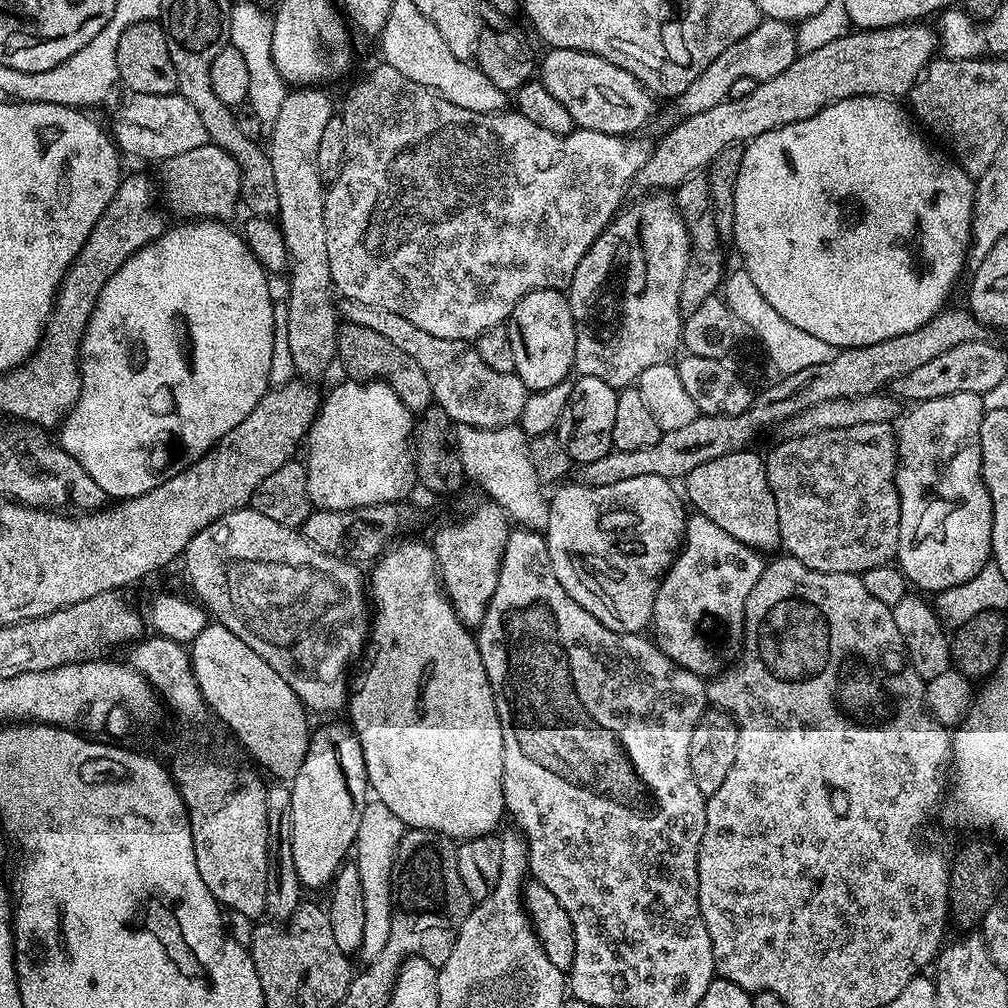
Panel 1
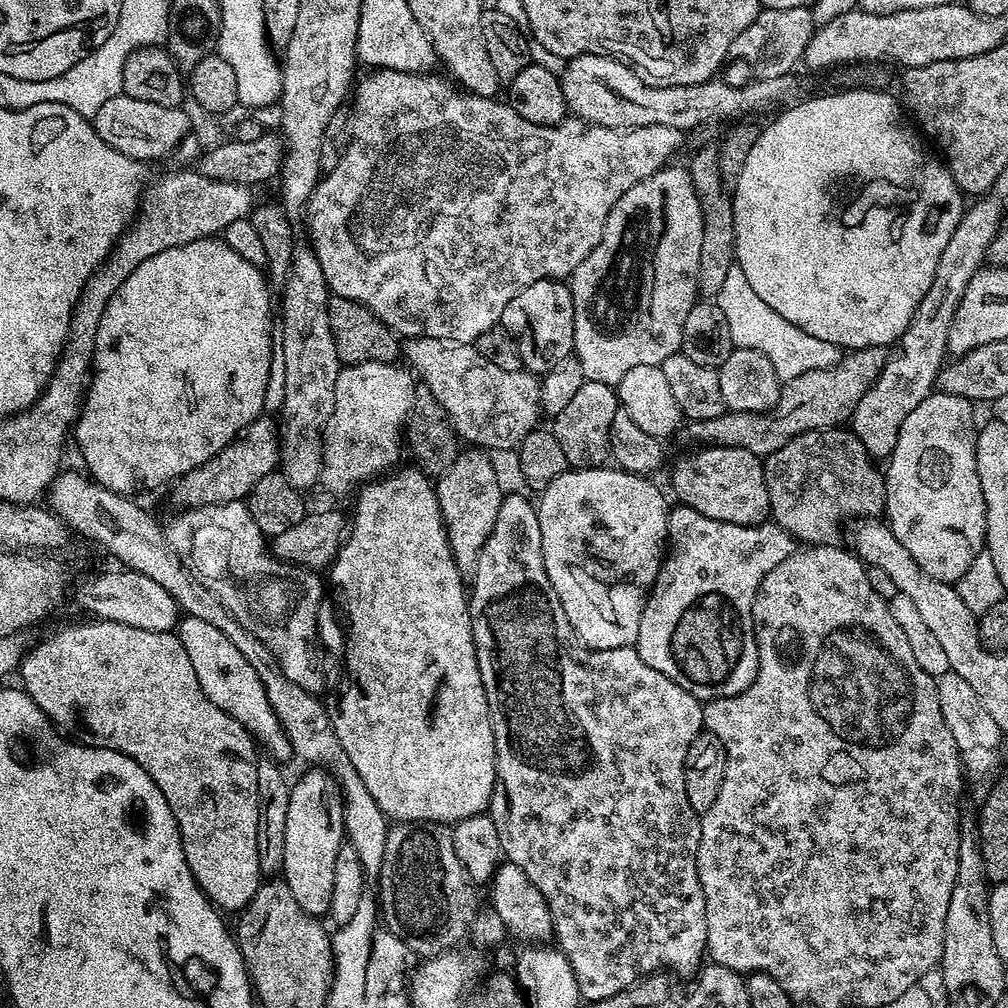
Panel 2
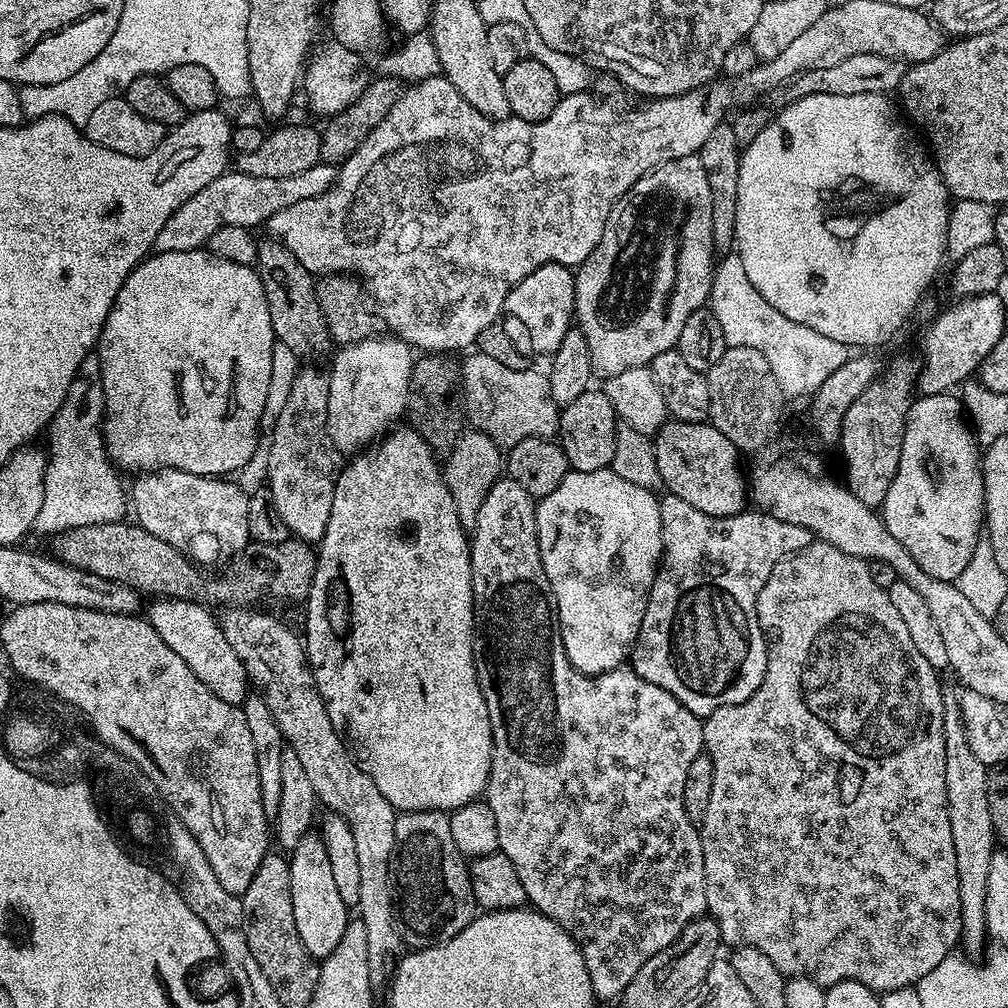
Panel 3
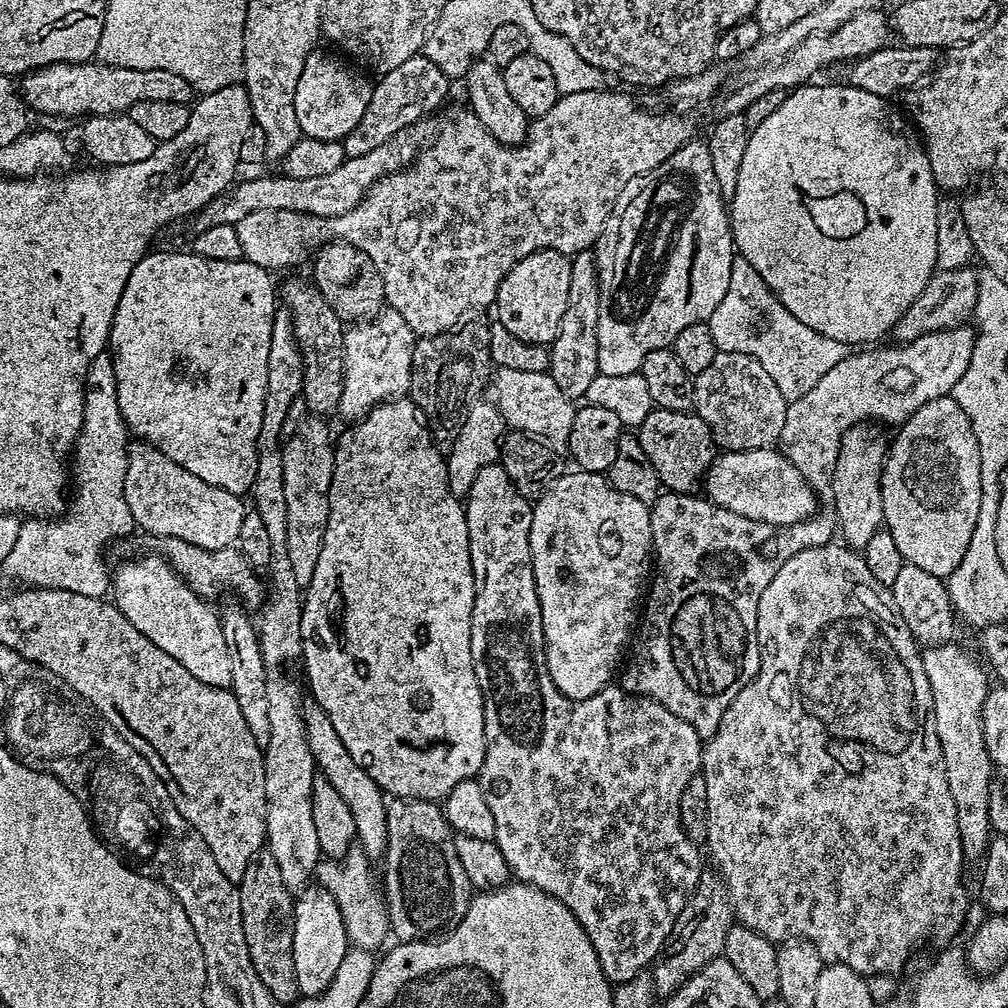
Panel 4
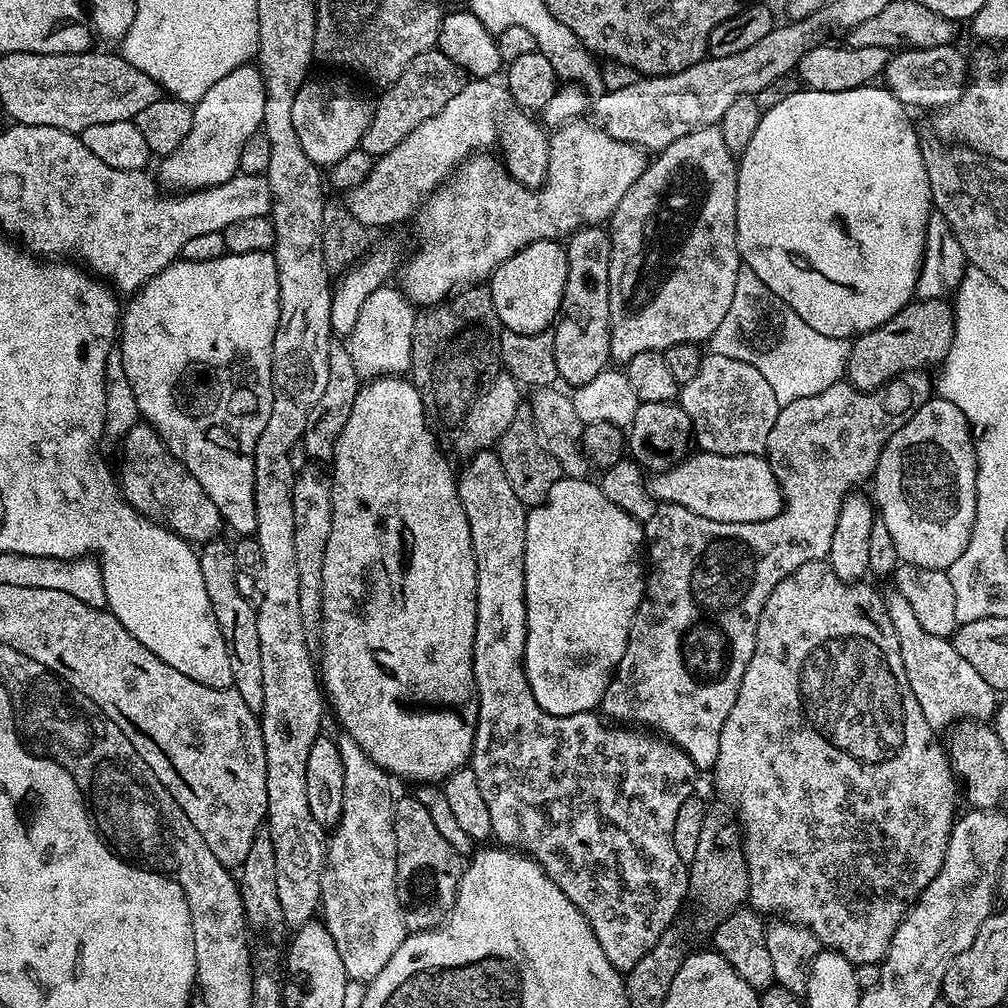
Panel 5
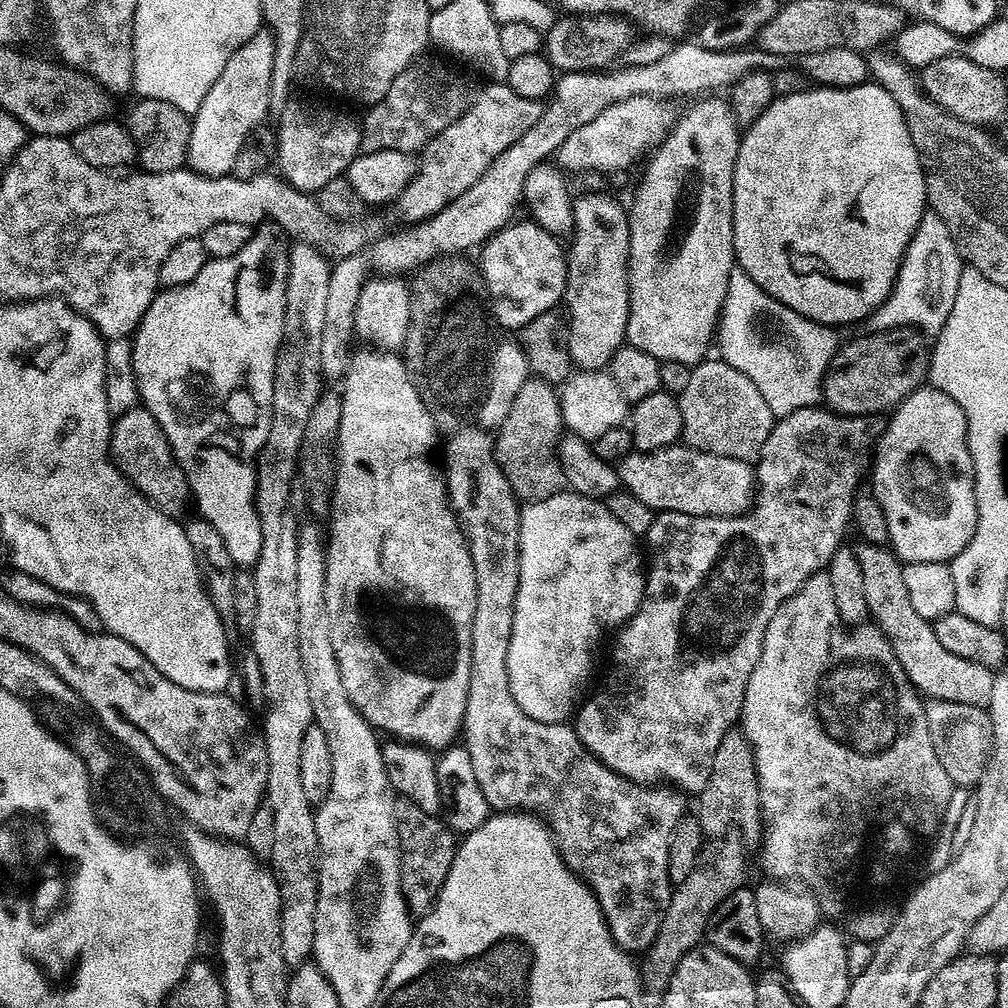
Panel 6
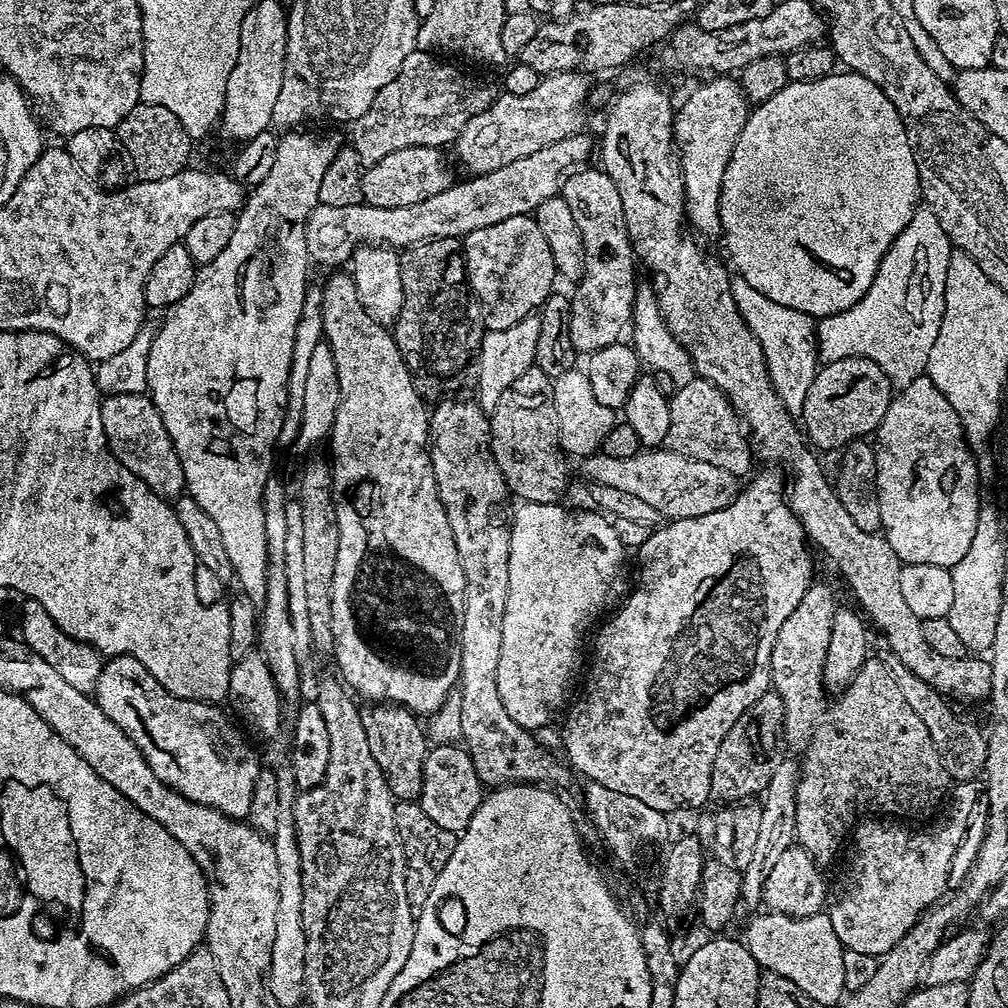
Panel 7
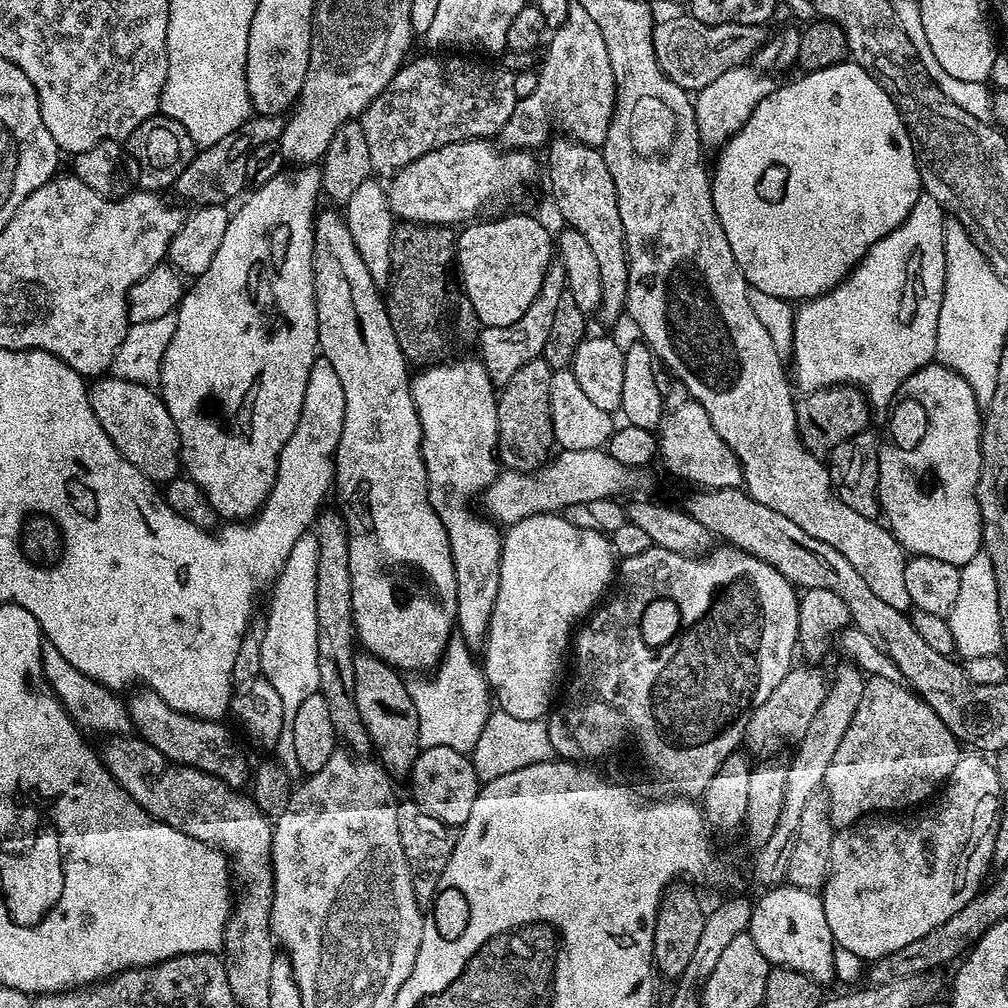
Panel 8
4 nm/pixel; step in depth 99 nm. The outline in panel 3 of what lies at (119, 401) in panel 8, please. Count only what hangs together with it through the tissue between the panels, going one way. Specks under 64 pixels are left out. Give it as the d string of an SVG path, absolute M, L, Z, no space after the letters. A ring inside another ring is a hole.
M161 468L155 472L137 475L130 484L130 508L136 511L135 523L139 524L154 538L162 538L162 542L170 542L170 546L178 549L193 564L212 566L223 565L241 552L250 543L248 534L248 498L249 493L243 492L228 478L209 478L190 474L179 468Z

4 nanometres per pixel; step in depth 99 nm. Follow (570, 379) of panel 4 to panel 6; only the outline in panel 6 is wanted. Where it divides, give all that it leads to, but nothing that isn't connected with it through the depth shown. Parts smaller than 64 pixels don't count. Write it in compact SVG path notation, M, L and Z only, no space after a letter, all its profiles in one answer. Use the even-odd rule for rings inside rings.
M588 192L585 196L577 195L572 202L572 230L570 241L566 248L568 257L568 269L566 270L566 286L564 287L563 303L568 313L568 345L570 346L570 358L573 365L582 372L603 372L609 367L614 354L620 348L625 347L626 322L628 321L628 255L630 254L630 226L625 205L620 205L612 196L604 192Z

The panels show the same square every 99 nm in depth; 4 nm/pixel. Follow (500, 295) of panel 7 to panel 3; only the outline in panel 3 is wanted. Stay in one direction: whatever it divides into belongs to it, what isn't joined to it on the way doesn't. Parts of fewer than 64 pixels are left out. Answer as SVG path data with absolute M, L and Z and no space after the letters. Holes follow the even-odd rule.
M547 264L538 266L532 274L526 274L510 294L506 294L504 312L517 316L522 327L528 331L528 340L532 343L531 351L551 354L562 346L568 329L573 327L576 311L576 277L573 269L565 264Z

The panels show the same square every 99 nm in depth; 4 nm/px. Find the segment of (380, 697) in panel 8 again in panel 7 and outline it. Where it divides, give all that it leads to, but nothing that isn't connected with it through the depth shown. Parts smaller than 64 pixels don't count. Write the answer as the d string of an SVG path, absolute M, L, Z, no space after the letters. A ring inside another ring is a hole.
M376 702L362 711L362 727L366 730L370 750L374 753L374 762L378 762L378 770L382 770L386 786L390 786L393 796L400 802L419 801L422 794L422 770L430 741L425 725L416 720L419 720L417 713L401 708L399 704Z

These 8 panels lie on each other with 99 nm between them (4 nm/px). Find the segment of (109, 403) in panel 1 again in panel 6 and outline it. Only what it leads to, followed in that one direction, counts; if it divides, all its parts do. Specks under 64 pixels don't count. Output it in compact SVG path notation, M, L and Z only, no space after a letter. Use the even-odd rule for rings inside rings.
M260 226L238 250L238 254L230 254L230 258L209 259L206 266L198 273L194 282L186 282L186 286L164 288L157 291L156 297L150 302L146 314L140 320L134 335L131 337L132 353L134 354L134 374L136 388L140 392L140 404L158 418L158 426L166 434L168 444L188 479L188 490L199 515L218 530L222 542L226 542L226 550L235 562L237 569L255 569L258 554L262 554L262 526L256 509L256 459L260 457L262 446L272 429L272 399L274 398L274 366L276 355L284 341L284 319L286 318L286 282L288 281L288 250L290 244L275 227Z

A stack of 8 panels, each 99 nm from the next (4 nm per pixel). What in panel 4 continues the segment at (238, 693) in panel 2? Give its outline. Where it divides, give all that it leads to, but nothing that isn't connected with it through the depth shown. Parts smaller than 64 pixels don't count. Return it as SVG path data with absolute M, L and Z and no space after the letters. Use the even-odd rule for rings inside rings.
M158 554L140 556L114 572L114 603L130 626L142 630L158 650L178 658L198 682L230 689L230 650L222 634L217 609L203 600Z

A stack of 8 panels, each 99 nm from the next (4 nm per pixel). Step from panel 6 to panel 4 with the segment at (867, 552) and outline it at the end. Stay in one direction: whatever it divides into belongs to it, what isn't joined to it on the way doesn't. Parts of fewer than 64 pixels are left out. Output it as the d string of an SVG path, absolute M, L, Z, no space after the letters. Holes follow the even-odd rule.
M956 642L925 647L921 660L926 682L930 682L934 730L938 730L938 742L942 746L946 766L946 782L958 813L962 850L969 861L979 861L988 851L990 843L990 796L994 791L994 765L982 734L982 702L986 702L990 676L981 661L963 652Z

